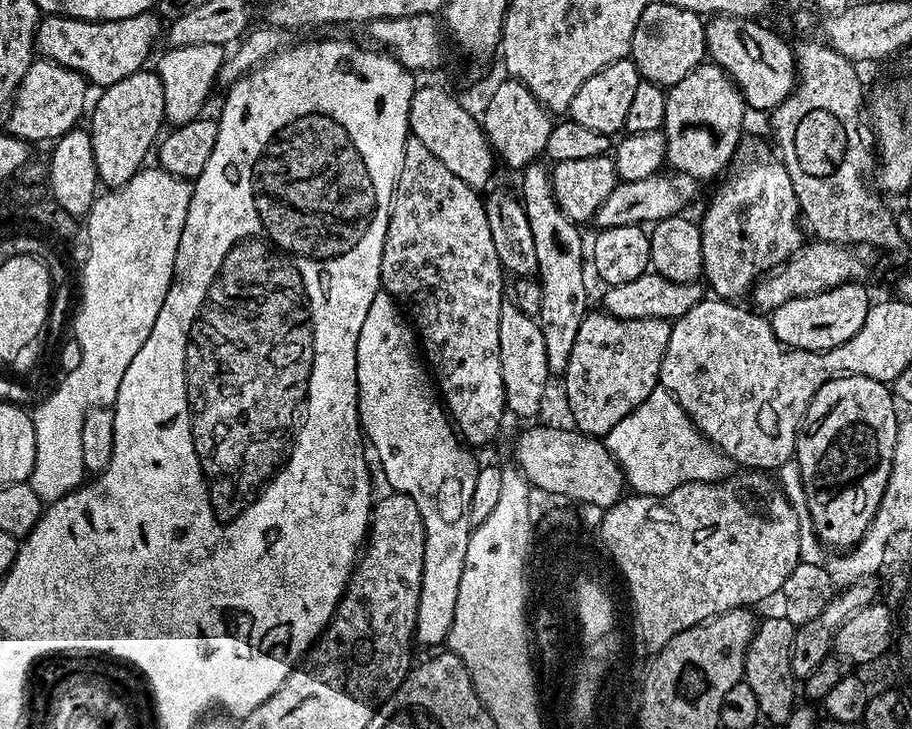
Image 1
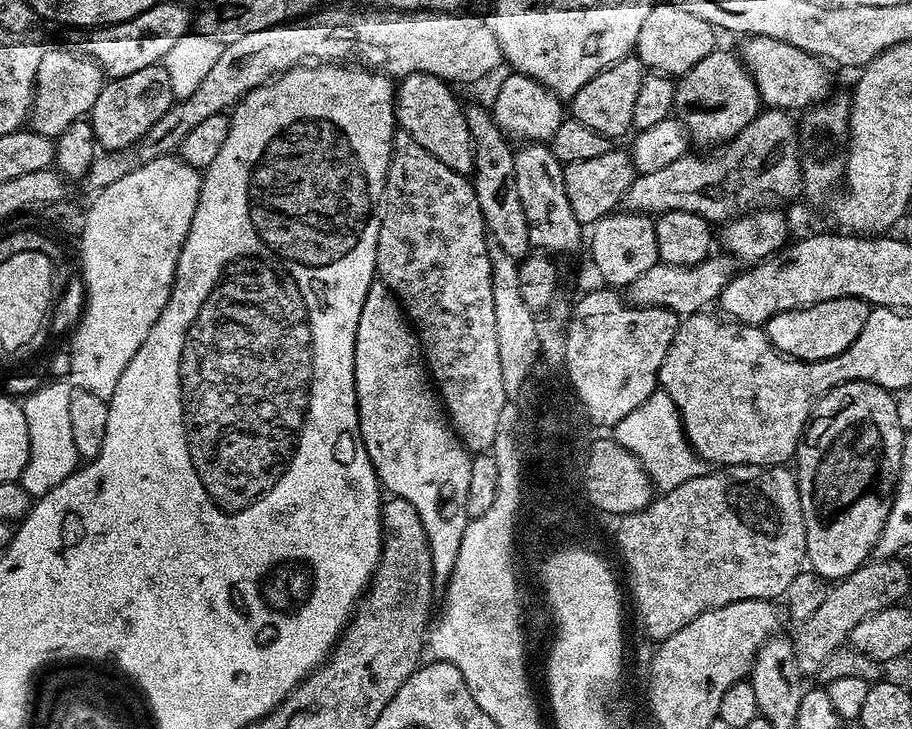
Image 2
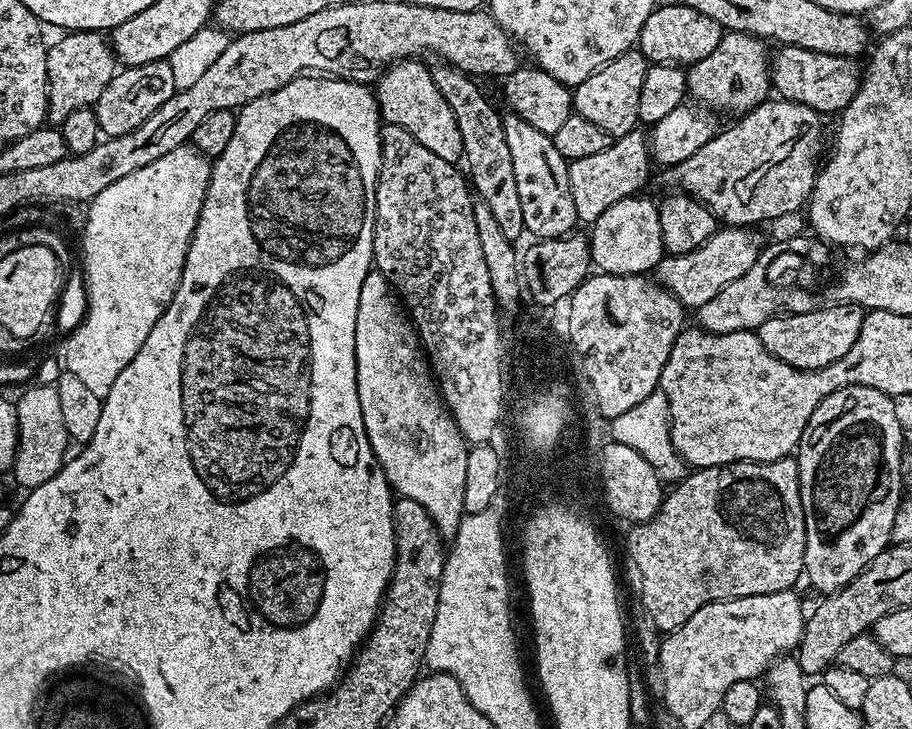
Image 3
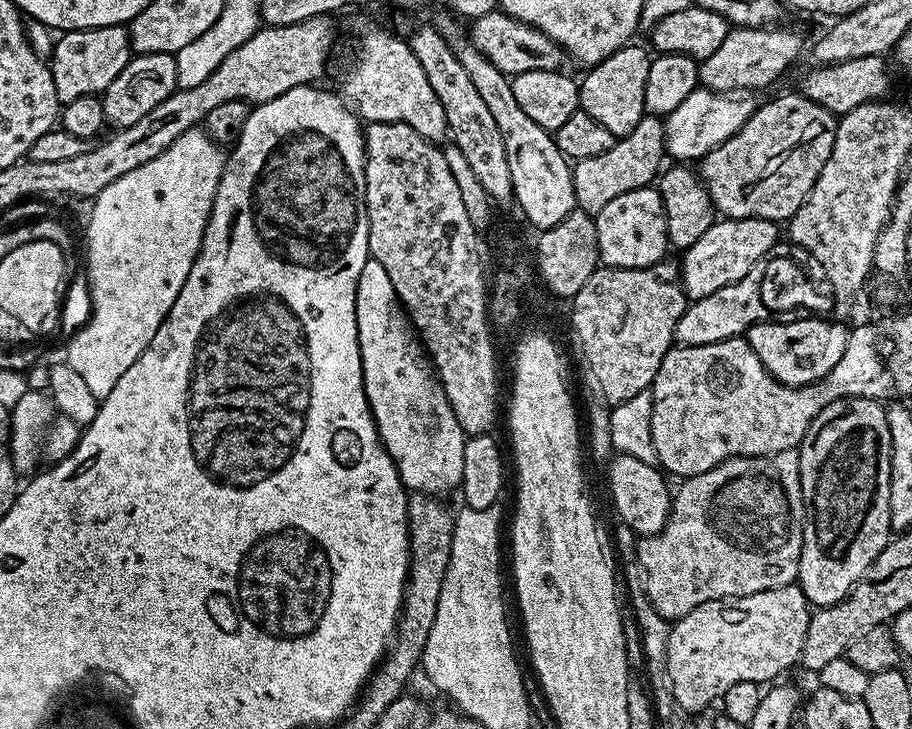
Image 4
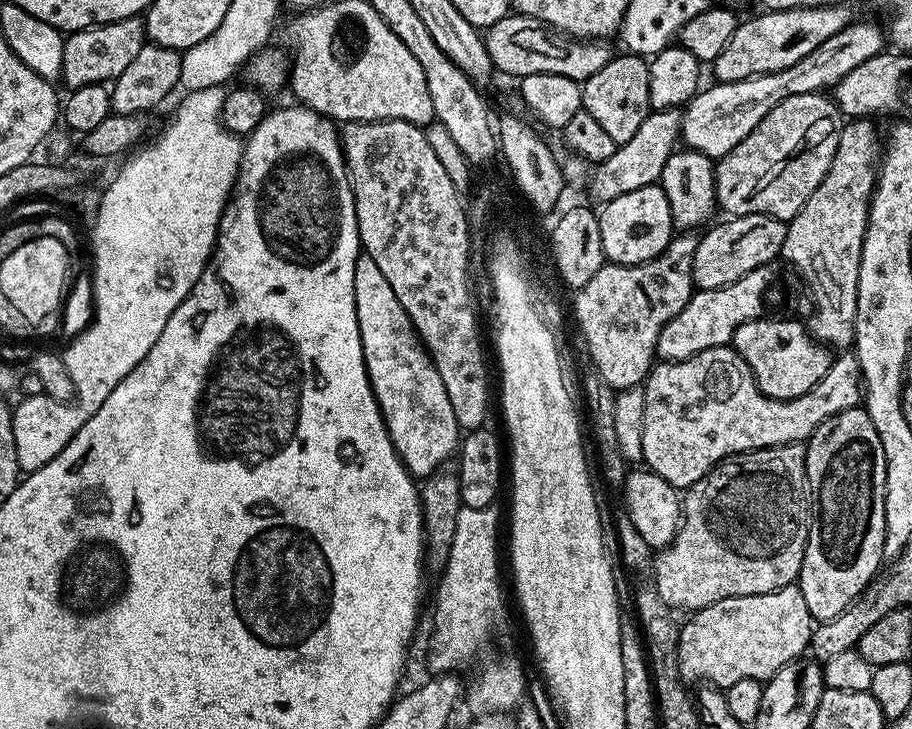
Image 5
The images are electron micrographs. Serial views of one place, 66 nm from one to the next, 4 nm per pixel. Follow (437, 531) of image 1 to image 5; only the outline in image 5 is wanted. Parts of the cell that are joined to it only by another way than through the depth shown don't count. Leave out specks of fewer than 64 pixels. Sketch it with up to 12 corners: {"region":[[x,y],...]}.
{"region":[[374,258],[354,266],[368,381],[413,478],[462,439],[442,377]]}

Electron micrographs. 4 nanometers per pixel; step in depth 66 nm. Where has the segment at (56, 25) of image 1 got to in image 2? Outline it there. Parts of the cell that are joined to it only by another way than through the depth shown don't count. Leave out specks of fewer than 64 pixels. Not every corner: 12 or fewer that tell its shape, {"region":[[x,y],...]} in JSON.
{"region":[[158,2],[87,33],[83,55],[105,77],[161,63],[194,16]]}

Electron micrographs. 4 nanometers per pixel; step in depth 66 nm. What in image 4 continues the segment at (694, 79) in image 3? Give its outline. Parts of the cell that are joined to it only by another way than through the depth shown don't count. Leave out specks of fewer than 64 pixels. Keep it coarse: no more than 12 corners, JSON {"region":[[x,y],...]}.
{"region":[[729,27],[699,83],[770,87],[799,58],[794,29]]}

